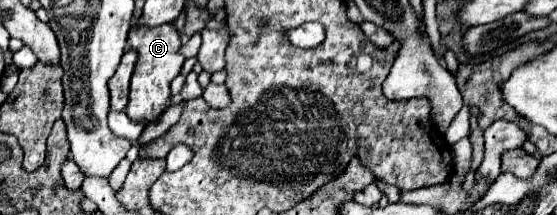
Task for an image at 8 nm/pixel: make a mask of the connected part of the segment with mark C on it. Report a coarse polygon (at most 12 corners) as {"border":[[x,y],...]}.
{"border":[[173,24],[137,26],[131,120],[155,120],[185,62]]}

